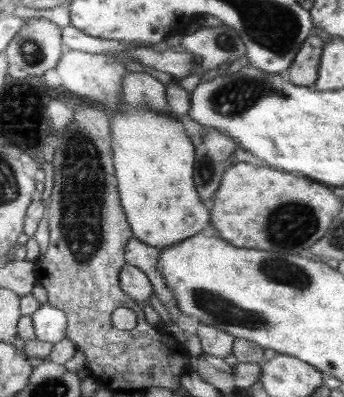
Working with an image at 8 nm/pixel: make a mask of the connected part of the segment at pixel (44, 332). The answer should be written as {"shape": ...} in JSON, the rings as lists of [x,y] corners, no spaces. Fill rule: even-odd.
{"shape":[[[49,304],[40,305],[30,317],[37,339],[55,344],[66,338],[68,320],[62,310]]]}

